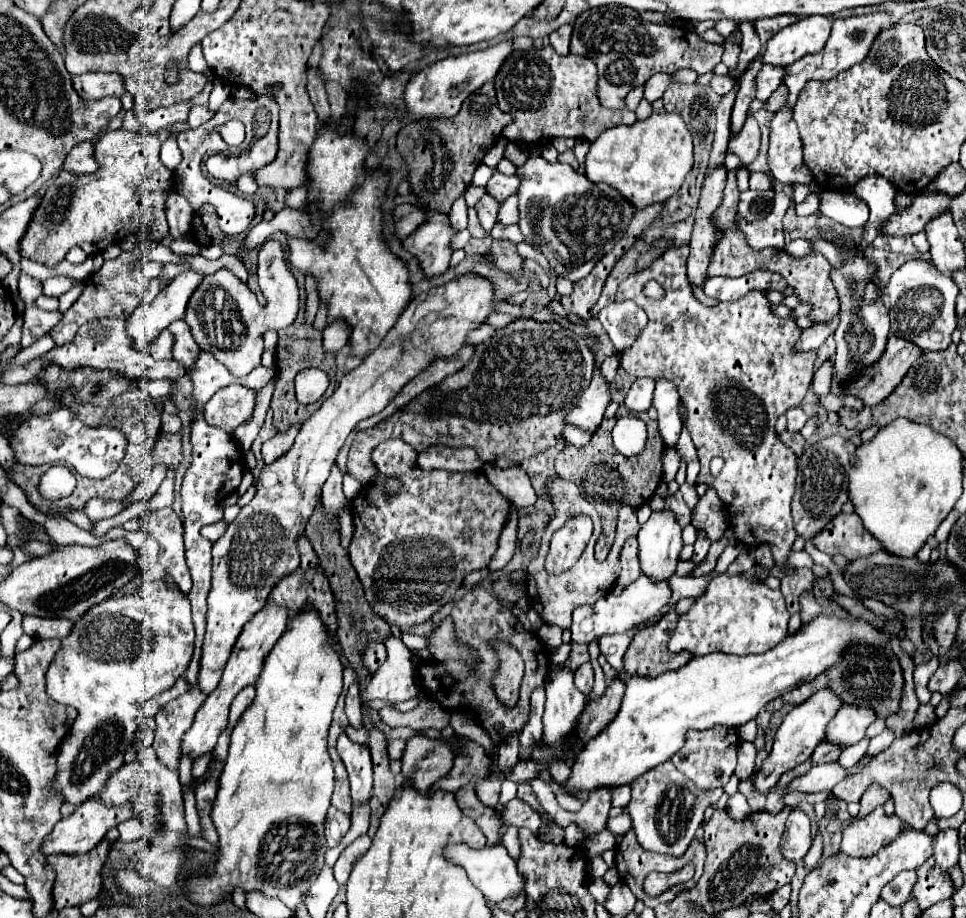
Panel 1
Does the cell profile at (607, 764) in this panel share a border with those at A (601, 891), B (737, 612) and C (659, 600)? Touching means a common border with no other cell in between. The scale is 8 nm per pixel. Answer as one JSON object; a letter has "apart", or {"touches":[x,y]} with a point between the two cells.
{"A":"apart","B":{"touches":[739,654]},"C":{"touches":[644,619]}}

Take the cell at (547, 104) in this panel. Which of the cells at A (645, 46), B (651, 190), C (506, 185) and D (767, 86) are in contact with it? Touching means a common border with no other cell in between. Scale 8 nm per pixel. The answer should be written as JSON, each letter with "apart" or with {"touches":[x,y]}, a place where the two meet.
{"A":{"touches":[596,81]},"B":{"touches":[612,127]},"C":"apart","D":"apart"}

